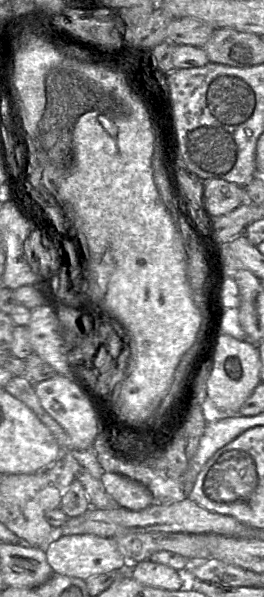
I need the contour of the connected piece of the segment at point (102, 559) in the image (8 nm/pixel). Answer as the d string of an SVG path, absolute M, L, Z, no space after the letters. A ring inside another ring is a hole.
M91 534L54 536L45 546L47 562L55 574L76 577L82 580L102 575L121 568L125 557L119 551L113 538L98 537Z

